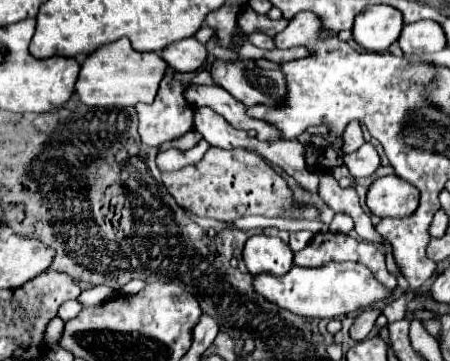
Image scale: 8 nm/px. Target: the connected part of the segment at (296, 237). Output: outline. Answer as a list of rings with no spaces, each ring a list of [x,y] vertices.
[[[308,230],[292,232],[290,233],[289,247],[293,252],[304,249],[313,237],[314,234]]]

